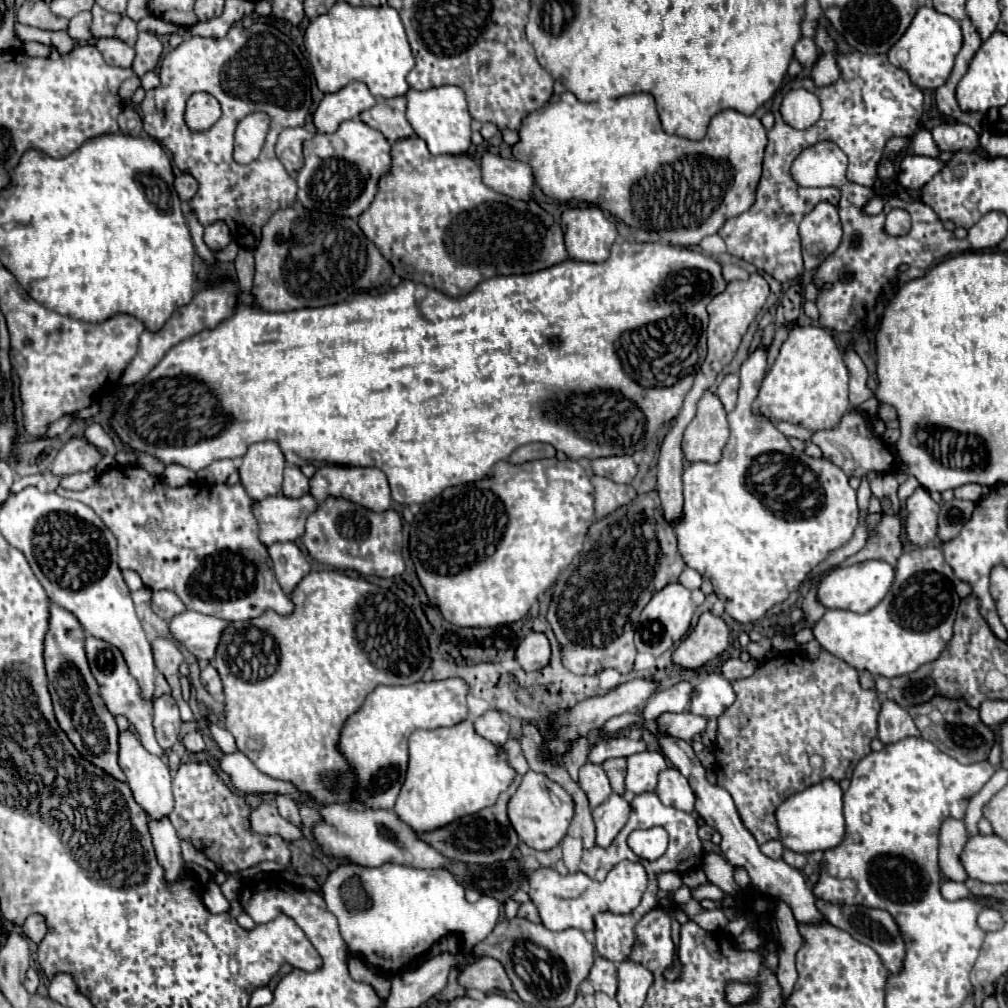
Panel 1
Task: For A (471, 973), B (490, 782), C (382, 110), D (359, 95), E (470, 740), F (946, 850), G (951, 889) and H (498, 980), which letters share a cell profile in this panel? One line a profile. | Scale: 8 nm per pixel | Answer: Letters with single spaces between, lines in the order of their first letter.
A H
B E
C
D
F
G

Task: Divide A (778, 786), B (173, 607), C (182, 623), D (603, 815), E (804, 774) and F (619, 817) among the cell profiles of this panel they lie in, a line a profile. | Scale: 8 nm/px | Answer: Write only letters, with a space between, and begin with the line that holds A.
A E
B
C
D F

